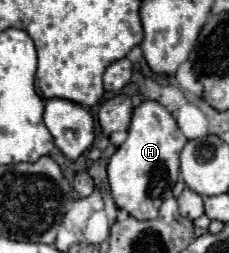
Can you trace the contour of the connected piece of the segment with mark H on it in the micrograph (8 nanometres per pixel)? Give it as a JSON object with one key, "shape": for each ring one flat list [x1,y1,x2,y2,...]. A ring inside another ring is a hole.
{"shape":[[140,101,132,111,128,139,116,149,108,163,108,181,116,205,136,219,154,219,160,203,172,195,172,187,178,181,178,155,186,141,166,107,158,101]]}

